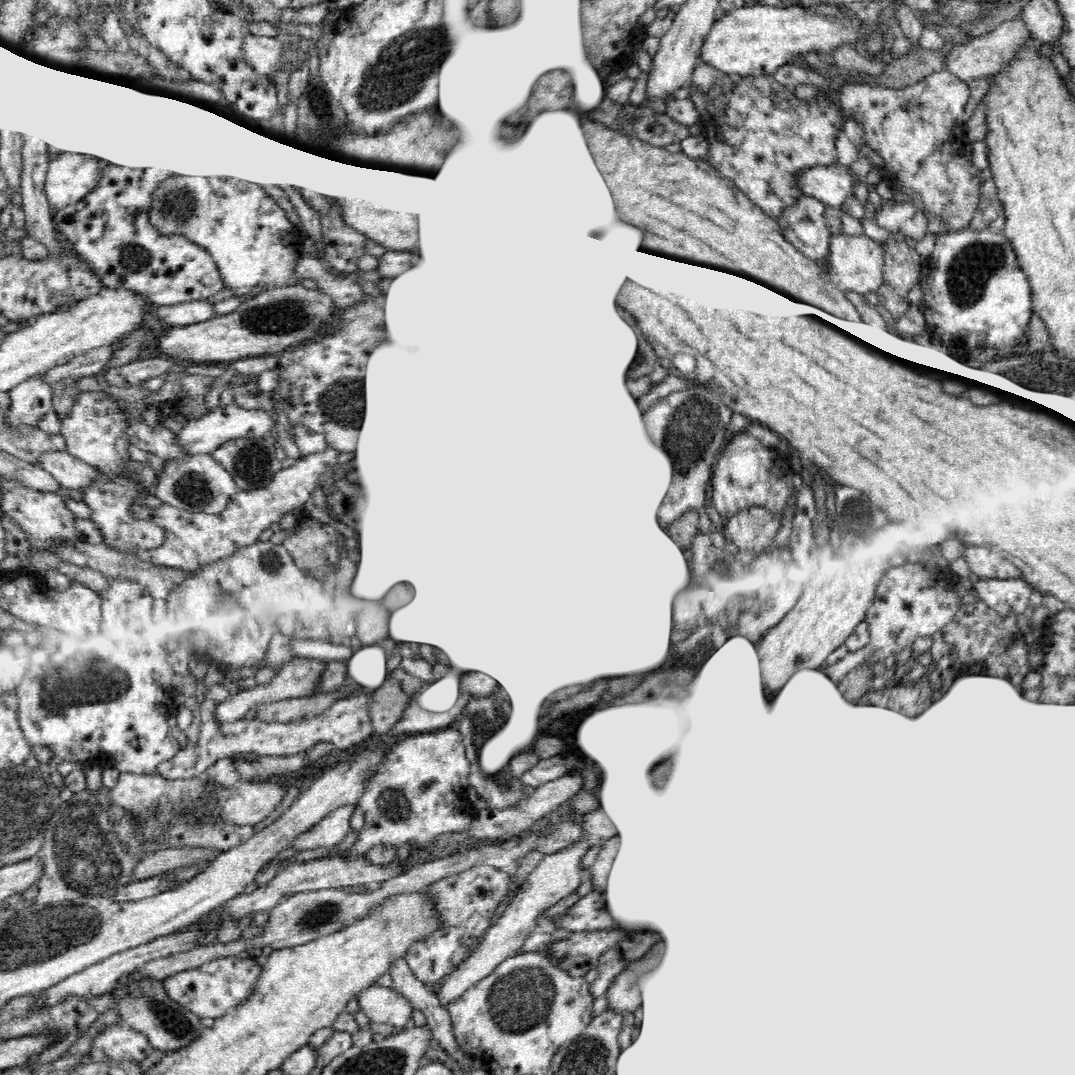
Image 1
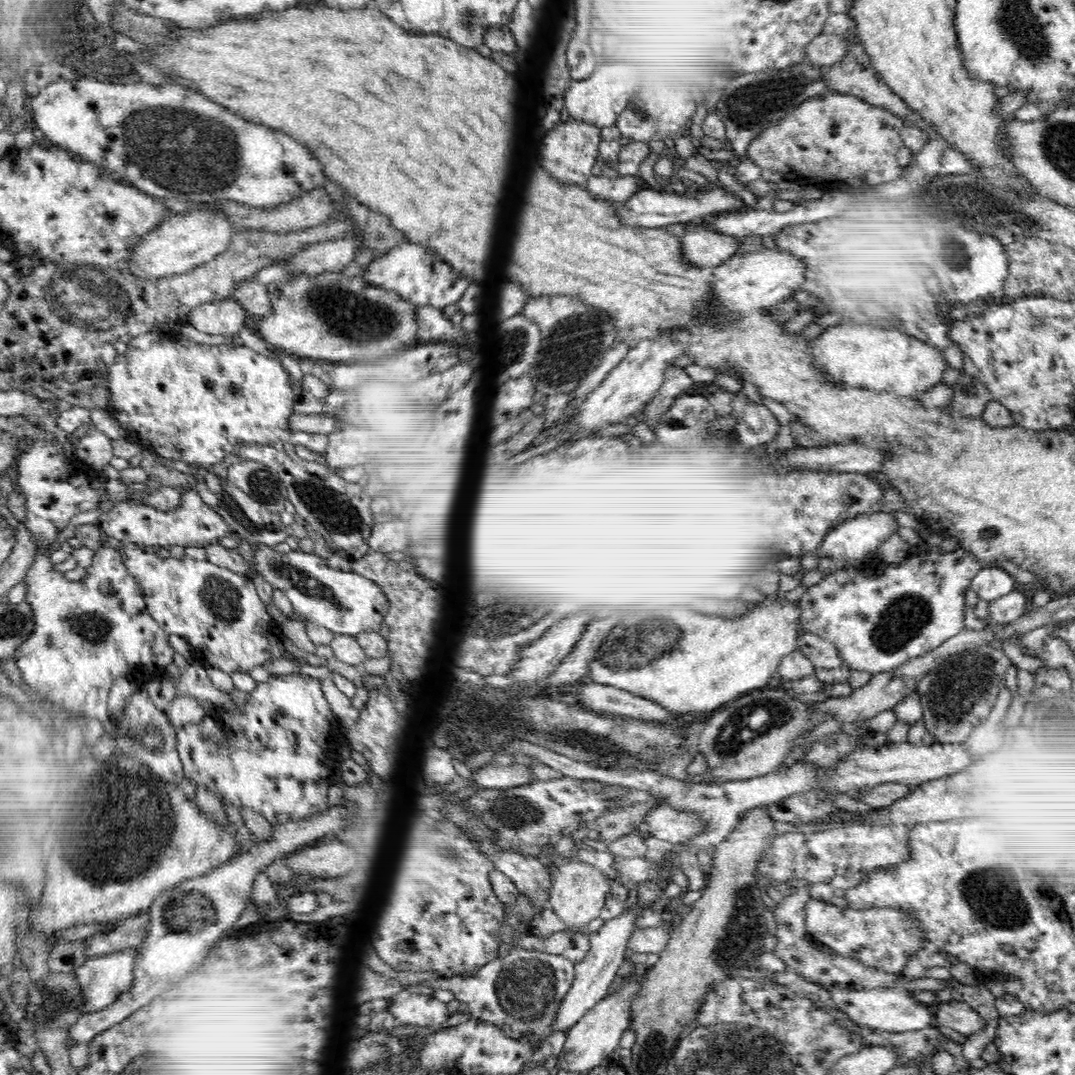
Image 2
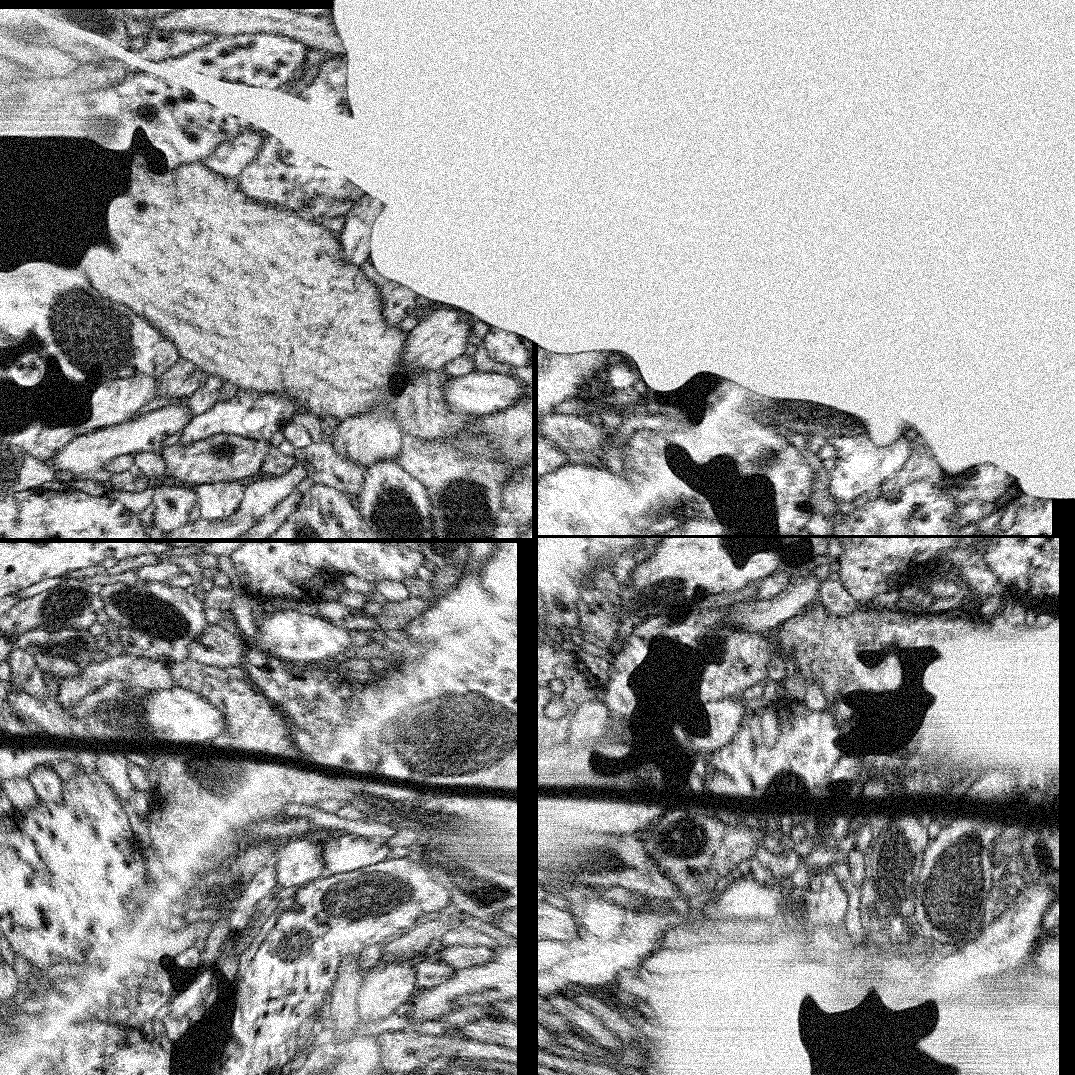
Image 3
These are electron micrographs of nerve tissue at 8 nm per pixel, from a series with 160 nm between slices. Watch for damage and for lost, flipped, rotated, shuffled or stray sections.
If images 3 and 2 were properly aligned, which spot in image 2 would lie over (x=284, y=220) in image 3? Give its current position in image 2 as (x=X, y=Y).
(x=441, y=41)

